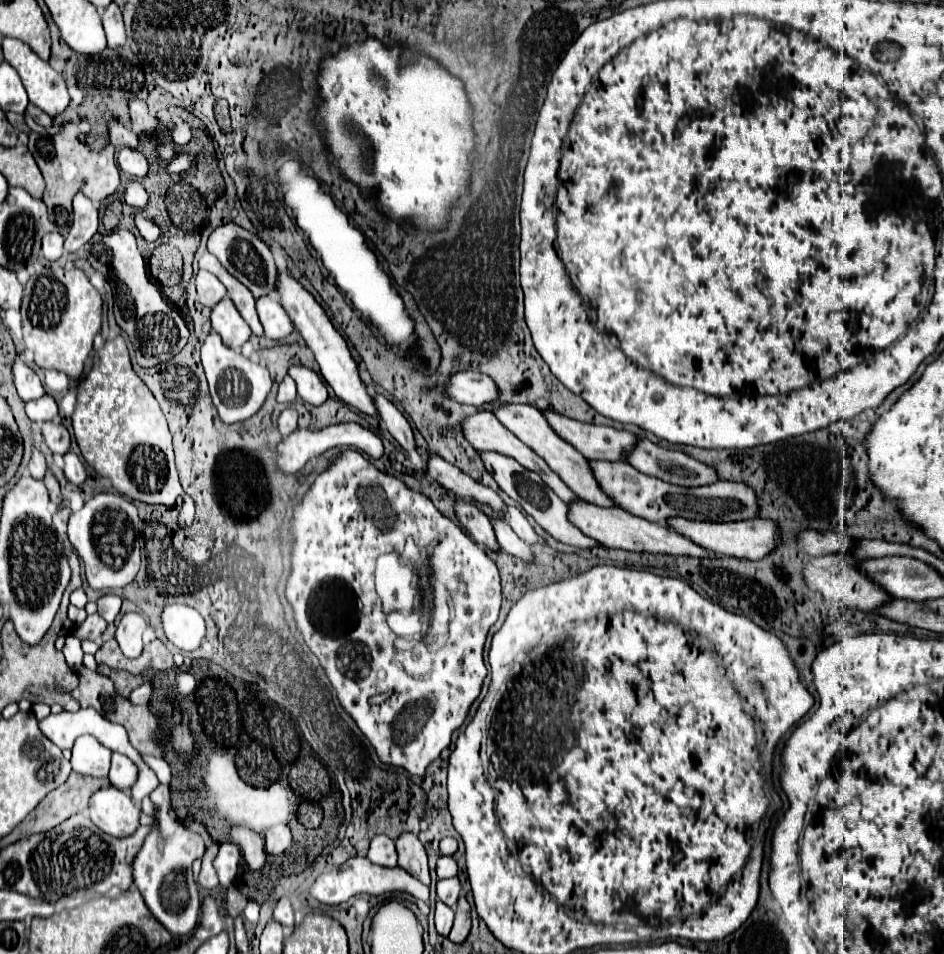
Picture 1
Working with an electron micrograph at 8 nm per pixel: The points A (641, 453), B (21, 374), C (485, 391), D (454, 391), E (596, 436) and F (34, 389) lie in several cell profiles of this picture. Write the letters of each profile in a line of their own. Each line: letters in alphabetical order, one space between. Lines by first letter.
A
B F
C D
E

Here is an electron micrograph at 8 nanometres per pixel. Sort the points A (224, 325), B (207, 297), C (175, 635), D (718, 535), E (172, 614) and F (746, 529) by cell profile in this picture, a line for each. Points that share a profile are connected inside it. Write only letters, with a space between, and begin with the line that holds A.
A
B
C E
D F

